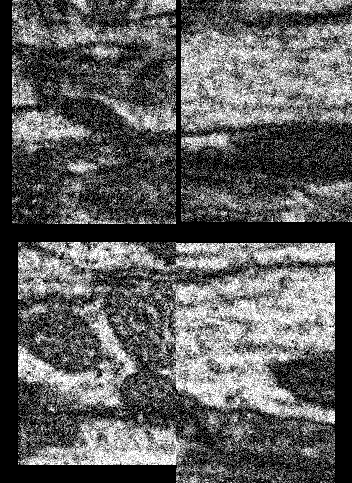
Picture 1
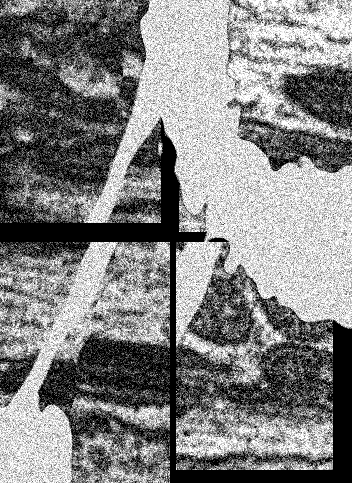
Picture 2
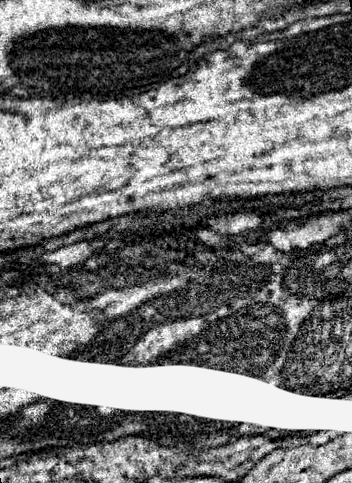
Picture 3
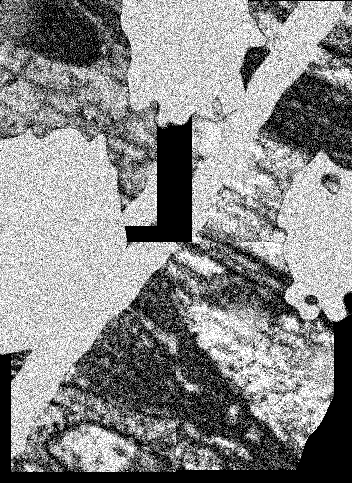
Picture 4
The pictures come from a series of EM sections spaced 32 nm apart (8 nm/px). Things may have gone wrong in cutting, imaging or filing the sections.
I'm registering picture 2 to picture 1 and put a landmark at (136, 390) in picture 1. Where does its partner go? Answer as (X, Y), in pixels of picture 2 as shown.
(280, 363)

